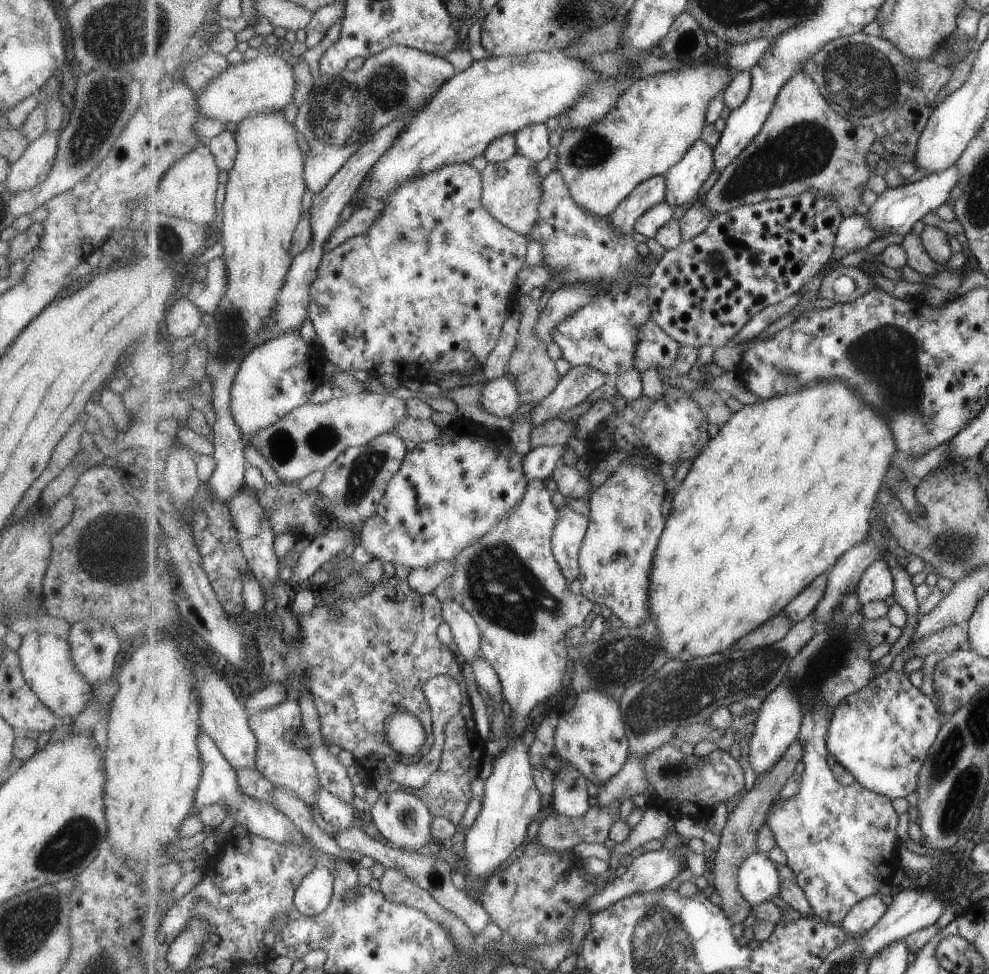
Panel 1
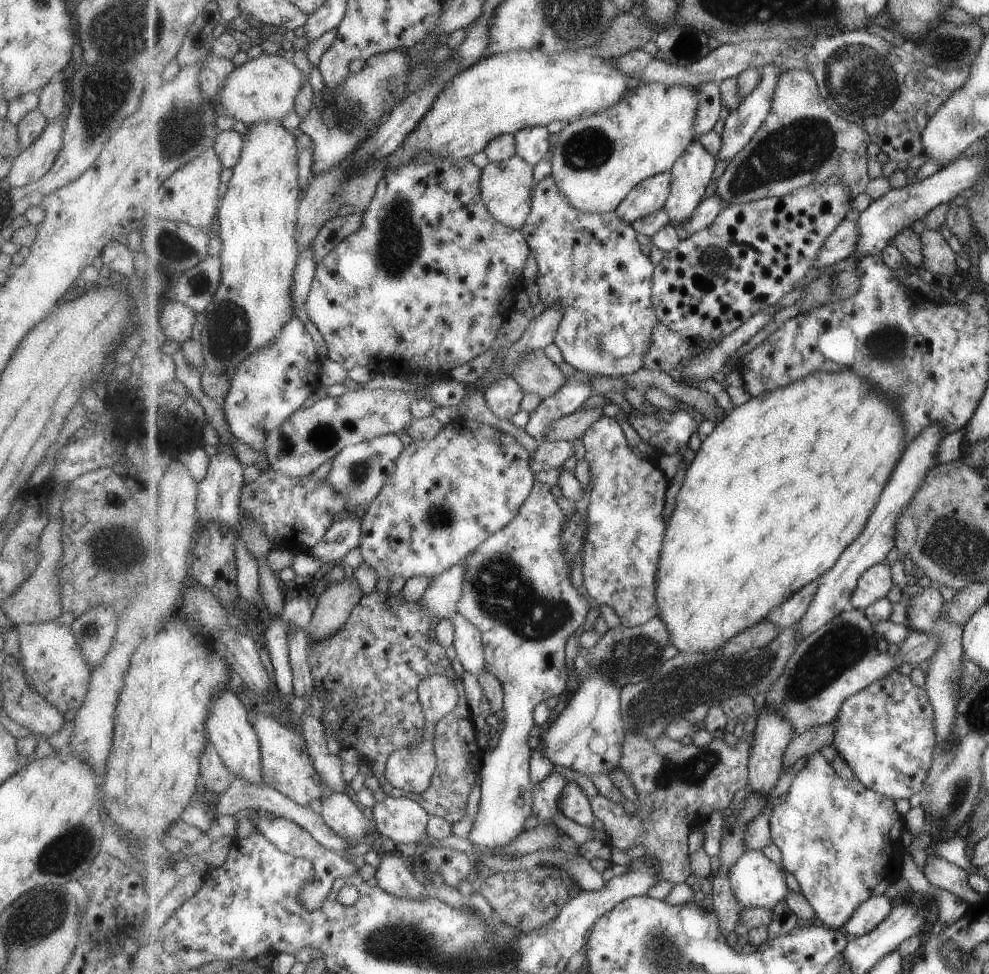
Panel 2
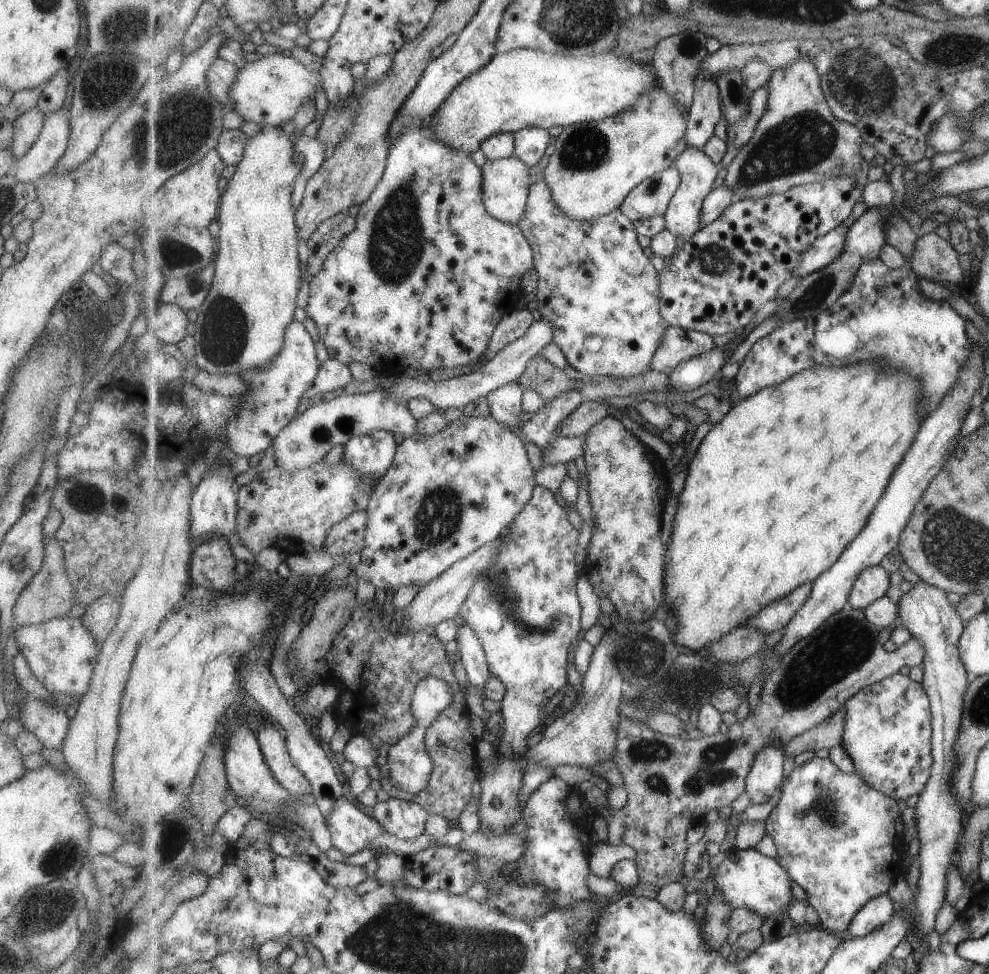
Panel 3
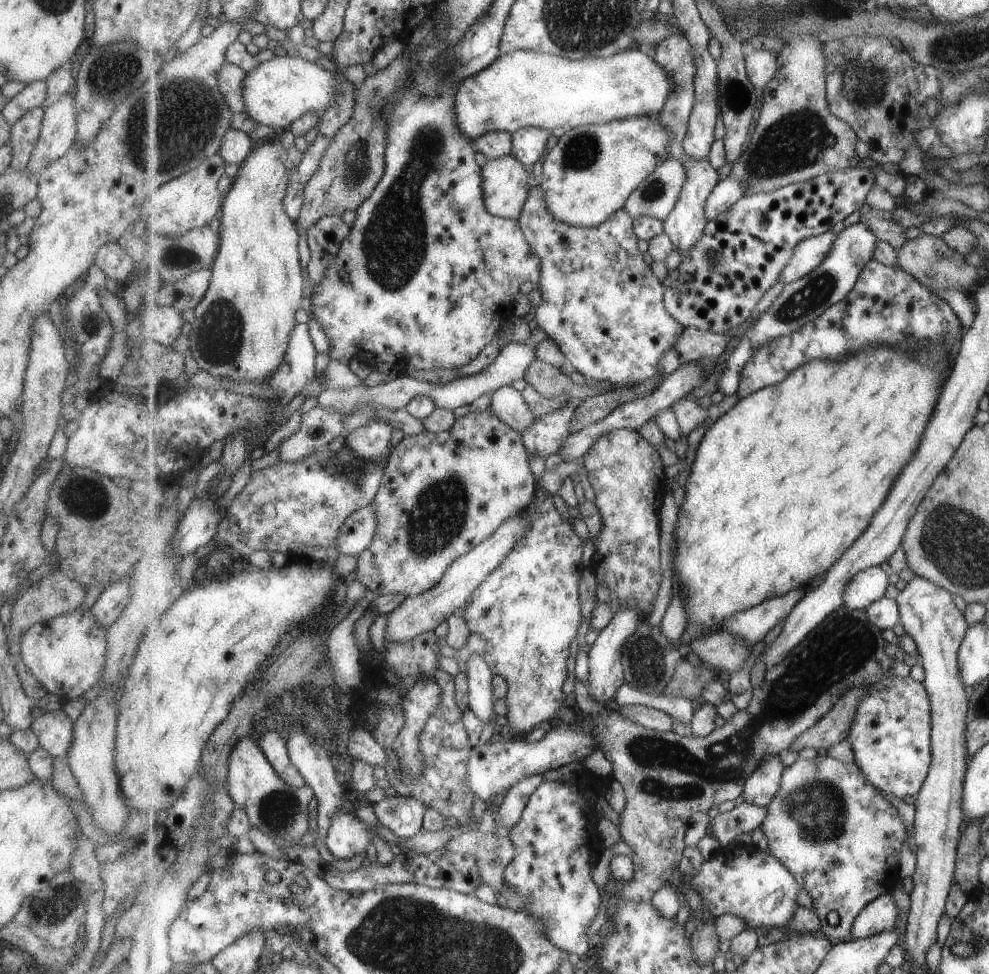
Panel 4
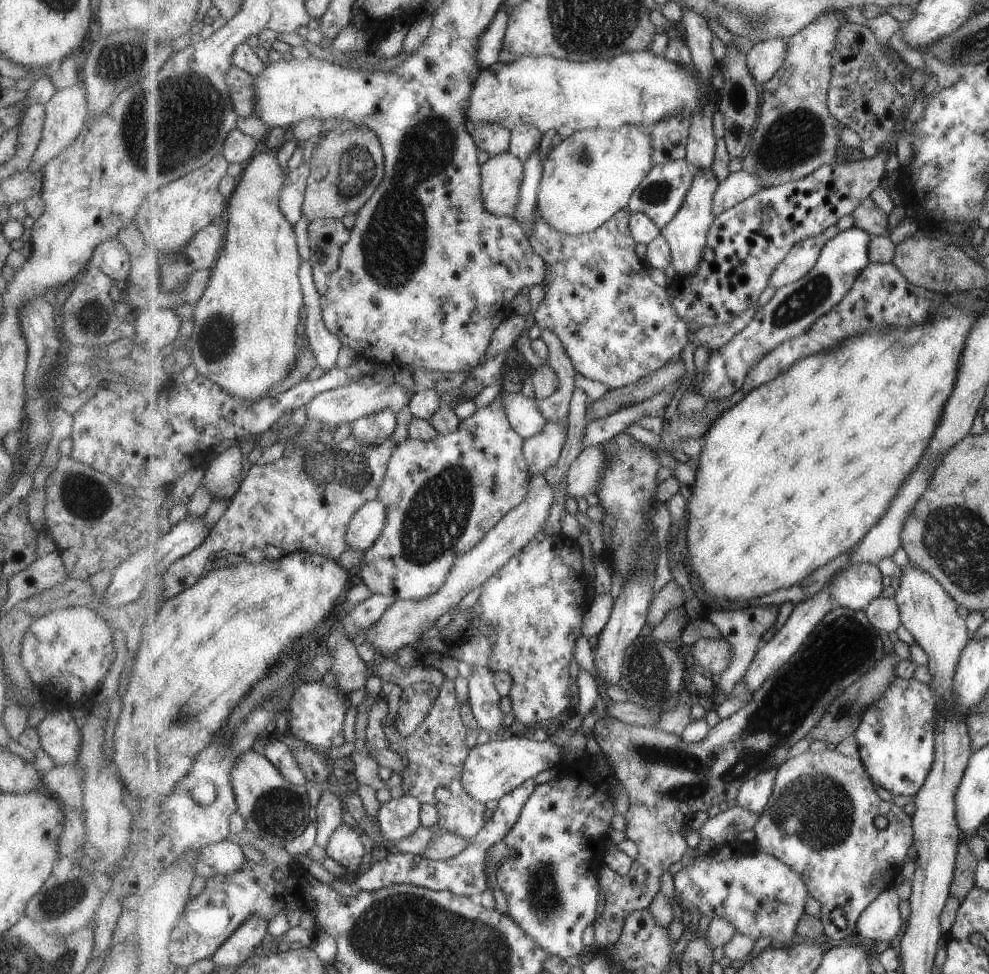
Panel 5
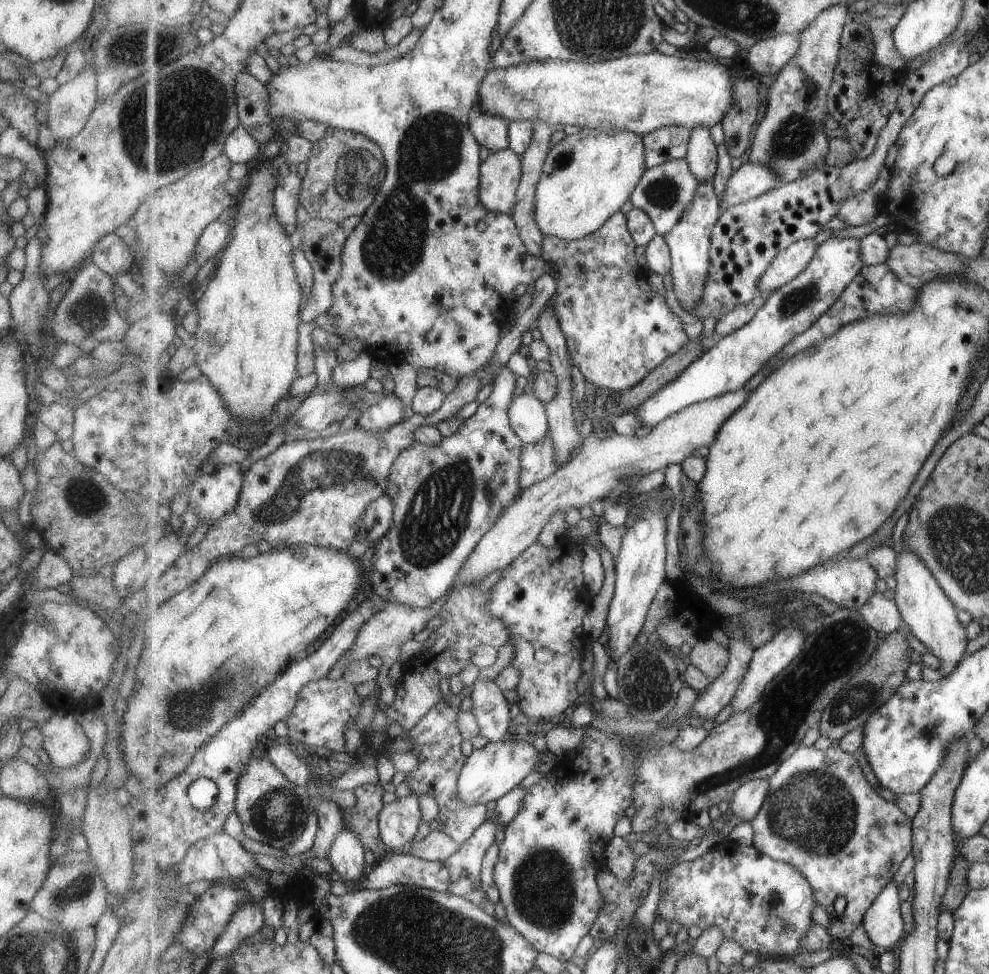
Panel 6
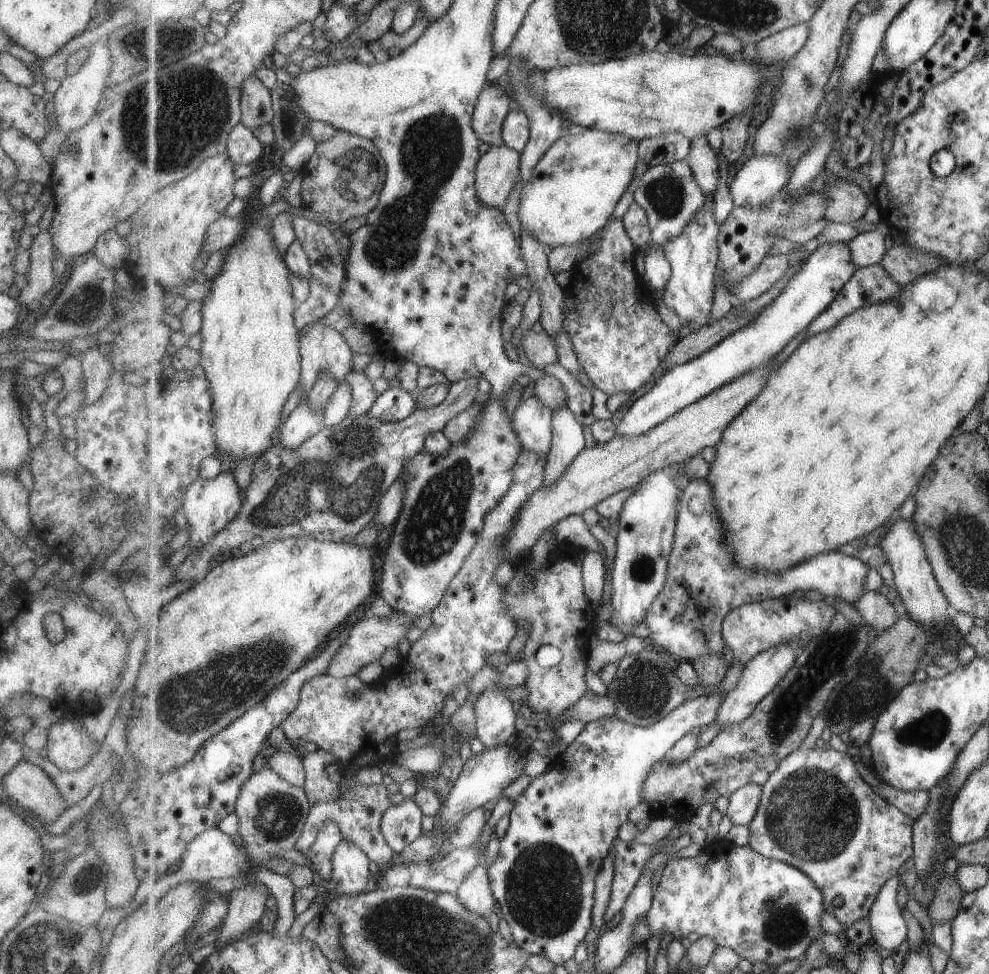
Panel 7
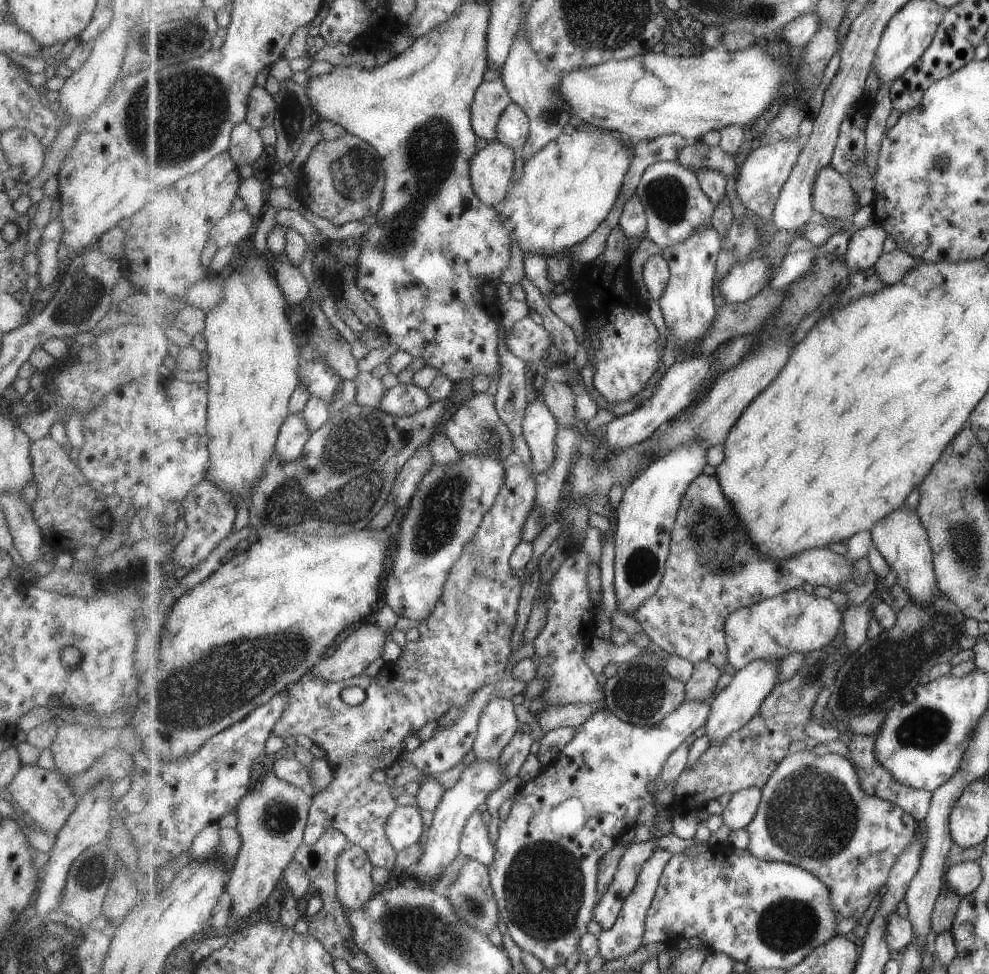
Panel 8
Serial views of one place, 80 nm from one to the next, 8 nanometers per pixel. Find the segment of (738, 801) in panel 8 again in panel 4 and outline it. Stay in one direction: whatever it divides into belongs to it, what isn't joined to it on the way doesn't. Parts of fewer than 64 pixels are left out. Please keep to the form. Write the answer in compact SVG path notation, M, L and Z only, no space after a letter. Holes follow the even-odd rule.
M780 754L768 756L747 779L743 794L745 802L769 806L781 786L785 769Z

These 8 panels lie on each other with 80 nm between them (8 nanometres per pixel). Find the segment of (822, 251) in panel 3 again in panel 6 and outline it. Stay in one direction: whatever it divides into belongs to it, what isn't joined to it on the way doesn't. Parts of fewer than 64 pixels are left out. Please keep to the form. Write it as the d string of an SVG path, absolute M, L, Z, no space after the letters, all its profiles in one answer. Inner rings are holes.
M803 239L786 248L771 263L769 270L762 274L758 286L759 292L778 291L790 280L799 276L810 265L820 246L813 239Z

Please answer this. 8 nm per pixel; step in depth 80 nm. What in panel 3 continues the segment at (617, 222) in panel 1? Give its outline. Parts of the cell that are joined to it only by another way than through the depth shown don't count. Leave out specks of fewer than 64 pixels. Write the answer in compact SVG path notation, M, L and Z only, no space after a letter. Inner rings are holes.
M676 166L646 178L623 201L620 209L633 221L648 219L667 212L669 203L679 188L682 176Z

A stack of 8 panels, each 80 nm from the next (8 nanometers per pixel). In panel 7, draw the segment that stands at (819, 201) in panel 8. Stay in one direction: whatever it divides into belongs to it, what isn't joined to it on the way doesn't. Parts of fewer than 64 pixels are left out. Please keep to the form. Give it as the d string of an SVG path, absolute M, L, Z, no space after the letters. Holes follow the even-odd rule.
M830 178L826 195L830 200L826 220L833 223L855 224L857 220L861 222L870 208L867 192L845 179Z

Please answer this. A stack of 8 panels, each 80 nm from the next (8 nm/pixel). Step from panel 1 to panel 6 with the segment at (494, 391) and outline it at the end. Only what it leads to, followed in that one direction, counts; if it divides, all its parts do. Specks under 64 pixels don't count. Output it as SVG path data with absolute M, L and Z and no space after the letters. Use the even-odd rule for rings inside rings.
M535 394L514 396L510 404L510 421L525 445L545 438L550 432L546 404Z

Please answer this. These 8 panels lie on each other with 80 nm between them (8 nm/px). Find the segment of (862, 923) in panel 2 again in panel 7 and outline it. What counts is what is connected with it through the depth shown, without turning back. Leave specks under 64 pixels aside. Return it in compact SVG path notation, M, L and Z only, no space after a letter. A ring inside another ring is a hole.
M893 876L879 890L877 900L866 918L873 942L891 951L896 951L907 940L909 934L909 926L897 902L897 890L901 883L902 880Z

